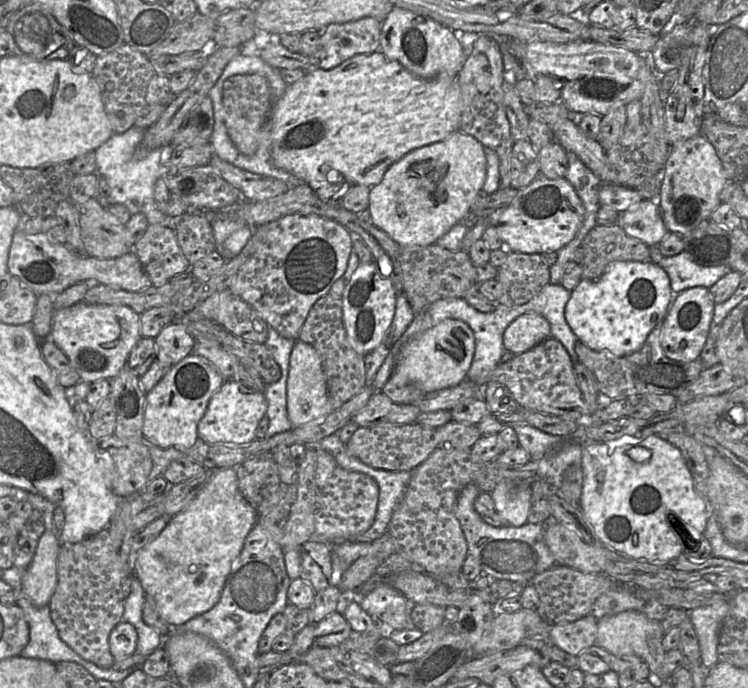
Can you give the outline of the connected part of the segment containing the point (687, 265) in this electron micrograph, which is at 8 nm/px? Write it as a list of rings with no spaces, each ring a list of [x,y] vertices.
[[[682,251],[676,256],[663,257],[656,265],[667,273],[671,291],[676,294],[693,287],[709,289],[731,271],[729,267],[724,265],[700,266],[686,251]]]

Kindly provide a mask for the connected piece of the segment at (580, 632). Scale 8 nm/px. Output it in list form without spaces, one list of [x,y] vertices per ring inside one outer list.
[[[591,613],[579,620],[553,625],[547,638],[561,650],[577,656],[596,645],[598,619]]]

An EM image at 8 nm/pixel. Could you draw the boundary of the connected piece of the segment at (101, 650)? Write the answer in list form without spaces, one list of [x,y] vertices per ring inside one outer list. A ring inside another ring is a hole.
[[[109,528],[74,544],[61,544],[57,561],[57,586],[49,607],[60,638],[83,659],[110,668],[114,658],[109,635],[122,620],[122,581],[132,574],[132,560],[123,561],[116,552]]]

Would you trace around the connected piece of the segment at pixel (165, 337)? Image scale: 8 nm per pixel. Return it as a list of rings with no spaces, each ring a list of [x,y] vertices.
[[[176,319],[166,325],[154,339],[156,359],[170,366],[194,351],[195,339]]]

